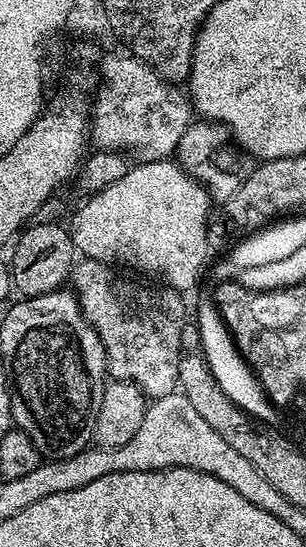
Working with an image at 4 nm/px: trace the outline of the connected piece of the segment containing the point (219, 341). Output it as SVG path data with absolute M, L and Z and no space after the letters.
M206 295L198 301L196 311L196 322L201 335L201 354L206 359L206 364L212 369L213 376L216 377L217 384L224 393L227 393L230 400L251 418L258 420L261 424L268 427L278 424L282 415L279 406L274 404L269 395L263 389L254 371L246 363L246 359L239 353L218 307L214 303L213 296Z

